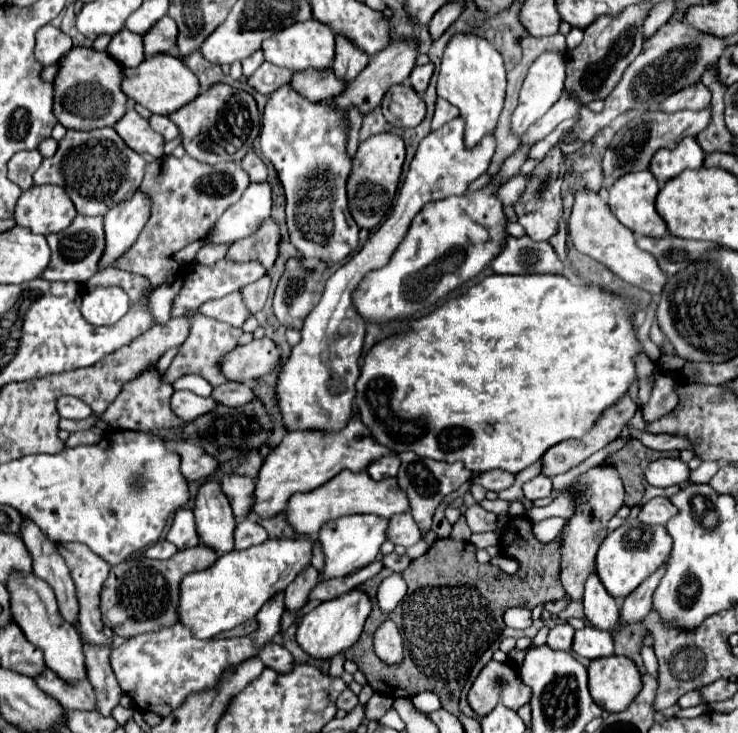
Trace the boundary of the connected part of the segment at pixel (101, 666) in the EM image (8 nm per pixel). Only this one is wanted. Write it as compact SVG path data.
M85 647L85 665L87 665L87 679L95 689L97 697L97 707L99 713L109 717L113 709L119 705L119 699L123 695L115 673L109 665L109 653L111 649L101 649L101 647Z

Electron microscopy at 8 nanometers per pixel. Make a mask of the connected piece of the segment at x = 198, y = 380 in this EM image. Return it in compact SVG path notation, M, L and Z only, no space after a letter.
M187 375L187 377L179 379L177 383L173 383L173 389L175 389L175 391L189 389L189 391L193 391L195 395L211 395L211 391L213 391L213 387L209 387L209 385L205 383L205 379L203 379L203 377L197 377L197 375Z

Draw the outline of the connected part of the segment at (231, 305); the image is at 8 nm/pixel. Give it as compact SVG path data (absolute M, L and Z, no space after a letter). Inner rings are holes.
M233 291L221 299L213 299L207 301L205 305L201 305L199 309L205 317L213 317L213 319L221 319L227 325L237 325L241 327L245 323L245 319L251 315L247 311L247 305L243 301L241 291Z

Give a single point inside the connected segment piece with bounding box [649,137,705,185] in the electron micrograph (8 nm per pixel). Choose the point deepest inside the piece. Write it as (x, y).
(667, 163)

